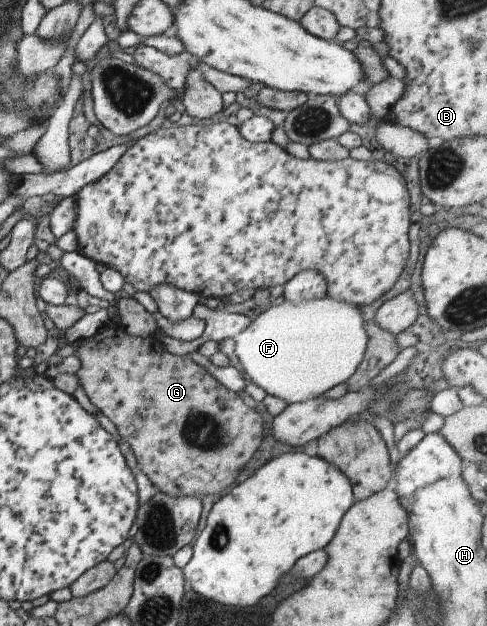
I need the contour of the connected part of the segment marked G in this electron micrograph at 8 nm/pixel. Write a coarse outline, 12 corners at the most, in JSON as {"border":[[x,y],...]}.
{"border":[[107,321],[75,372],[169,497],[217,495],[263,419]]}

